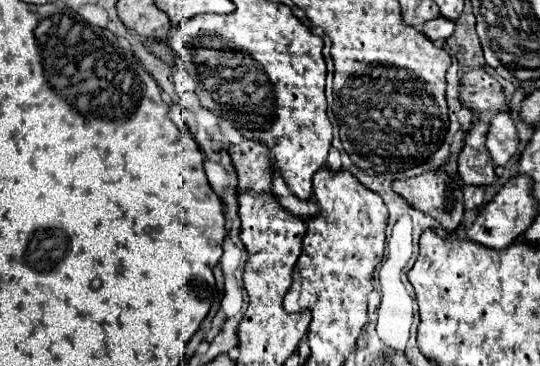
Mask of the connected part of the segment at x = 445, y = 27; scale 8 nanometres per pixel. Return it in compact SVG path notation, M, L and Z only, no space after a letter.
M443 16L435 18L435 20L429 20L427 24L423 24L423 28L419 28L429 40L447 40L453 32L455 32L455 22L453 20L447 20Z

